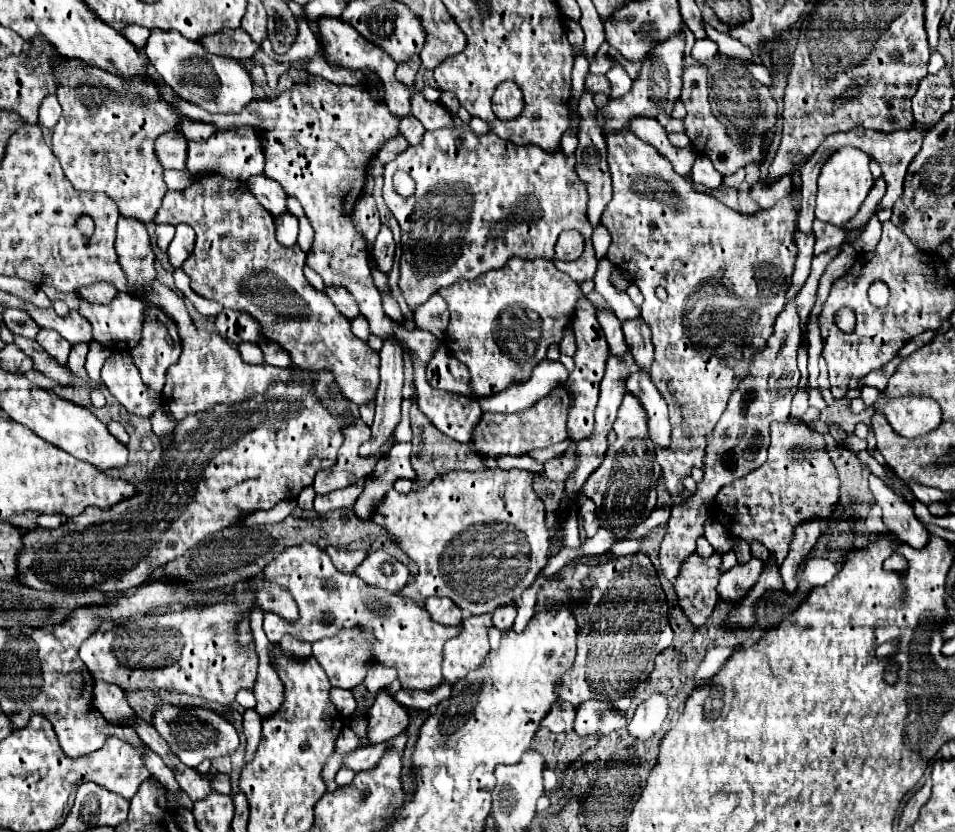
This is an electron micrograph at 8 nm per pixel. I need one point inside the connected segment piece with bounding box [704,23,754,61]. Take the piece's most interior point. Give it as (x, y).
(727, 46)

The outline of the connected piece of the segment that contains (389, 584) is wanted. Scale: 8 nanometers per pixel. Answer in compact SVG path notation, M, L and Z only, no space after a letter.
M372 551L358 565L356 575L372 587L388 589L388 593L398 593L408 583L410 571L404 563L396 561L386 551Z

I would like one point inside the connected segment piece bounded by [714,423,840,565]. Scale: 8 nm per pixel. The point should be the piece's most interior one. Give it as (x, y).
(768, 510)

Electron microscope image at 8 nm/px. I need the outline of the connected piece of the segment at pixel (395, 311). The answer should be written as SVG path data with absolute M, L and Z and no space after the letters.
M382 295L382 301L384 301L384 311L386 311L386 315L388 315L388 317L394 317L396 321L404 325L407 324L407 321L404 319L400 310L400 305L398 305L398 301L396 301L396 299Z

